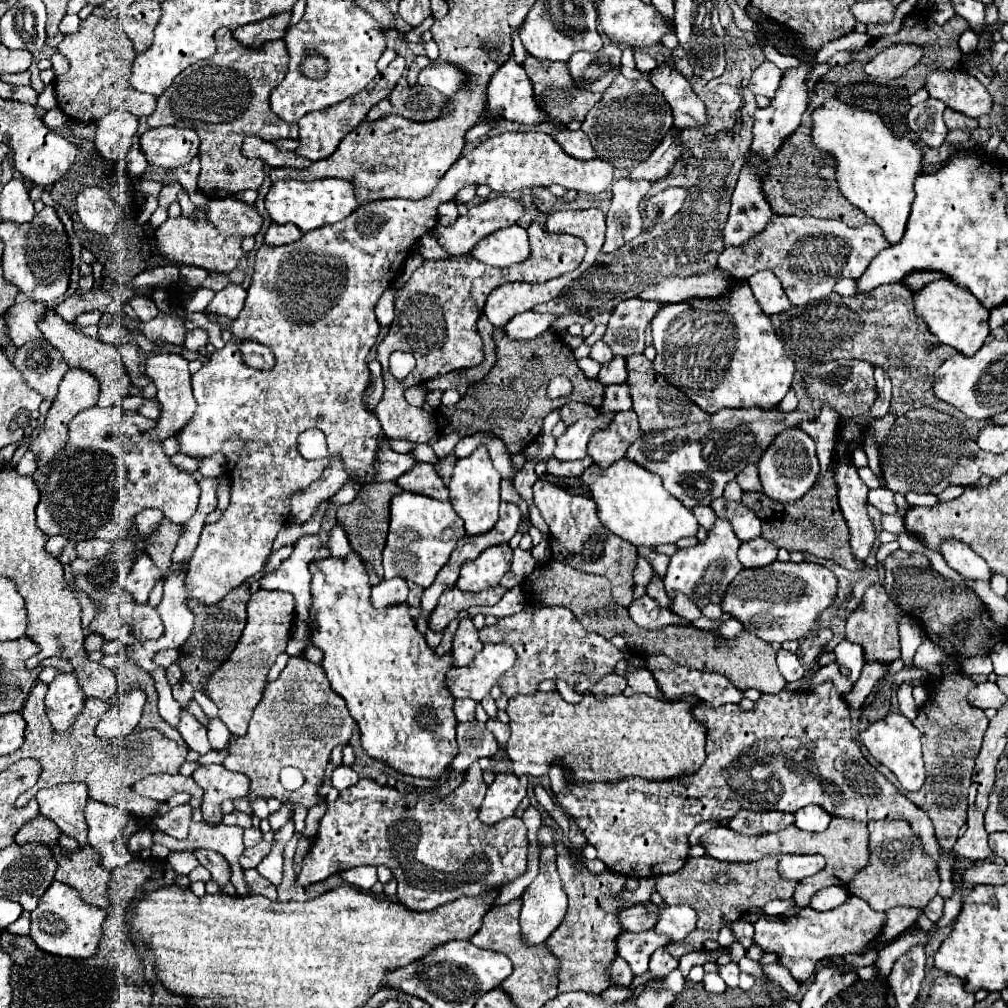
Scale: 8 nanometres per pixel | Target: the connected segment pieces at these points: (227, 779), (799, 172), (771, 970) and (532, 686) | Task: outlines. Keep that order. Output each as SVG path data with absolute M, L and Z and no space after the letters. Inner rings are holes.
M203 765L197 767L191 775L205 791L201 797L203 819L209 825L215 826L222 822L221 801L231 797L245 797L249 781L247 777L225 769L223 765Z
M797 129L781 153L777 161L773 161L769 177L765 177L765 197L775 215L797 215L797 217L821 217L821 219L841 219L849 227L861 227L871 223L871 219L851 205L837 187L835 181L835 161L829 153L823 153L815 147L809 133Z
M761 963L761 967L763 967L765 975L769 975L769 979L775 979L775 983L779 983L785 991L789 991L789 993L797 993L799 991L799 983L791 977L791 973L783 965L779 965L779 963L763 965Z
M543 607L537 611L521 611L505 617L491 627L479 631L483 643L509 645L517 653L517 663L499 677L499 687L507 697L531 695L545 679L563 679L579 693L591 689L591 675L607 675L615 669L617 661L629 659L627 649L617 649L611 641L597 633L587 633L579 621L565 607Z

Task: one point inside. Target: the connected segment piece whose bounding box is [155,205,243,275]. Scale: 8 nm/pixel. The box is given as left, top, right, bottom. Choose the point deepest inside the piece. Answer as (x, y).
(183, 241)

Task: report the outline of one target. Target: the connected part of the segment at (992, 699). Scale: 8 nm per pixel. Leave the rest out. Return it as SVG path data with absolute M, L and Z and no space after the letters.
M979 683L975 689L971 689L971 693L967 695L969 705L977 707L977 709L999 709L1001 705L1005 705L1005 695L1001 693L1001 689L997 689L997 683Z

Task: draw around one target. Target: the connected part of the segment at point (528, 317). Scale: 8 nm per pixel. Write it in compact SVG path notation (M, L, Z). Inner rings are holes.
M525 311L525 313L513 317L503 329L513 339L535 339L541 333L545 333L547 329L551 329L555 321L557 321L557 315Z

